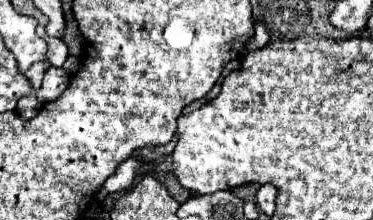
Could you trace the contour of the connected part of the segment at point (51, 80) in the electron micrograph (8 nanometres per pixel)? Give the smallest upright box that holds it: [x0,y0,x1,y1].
[37,67,70,105]

